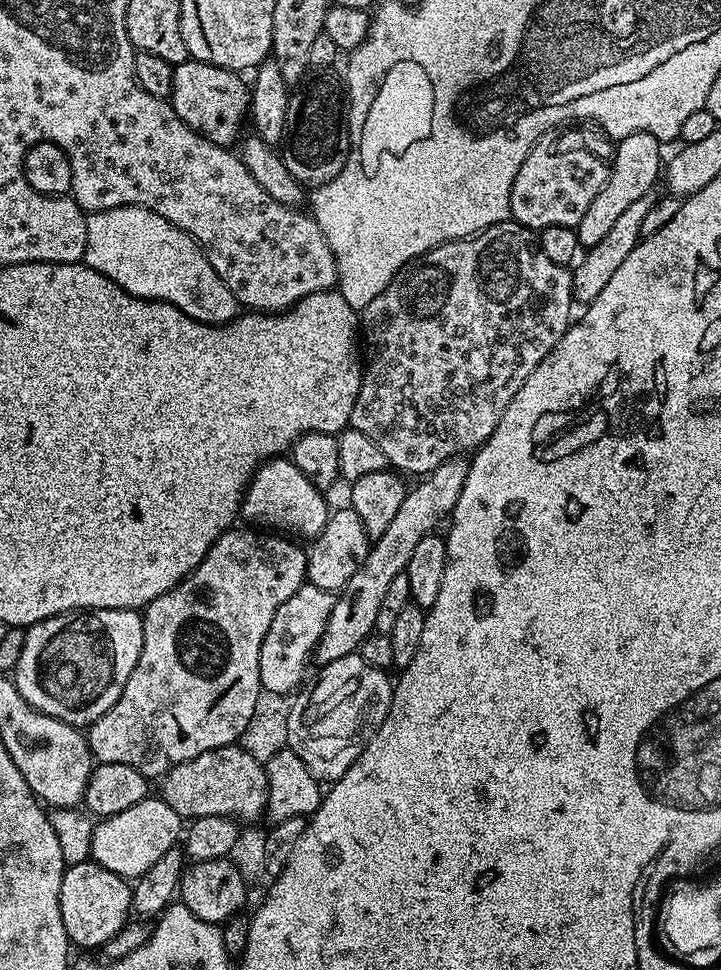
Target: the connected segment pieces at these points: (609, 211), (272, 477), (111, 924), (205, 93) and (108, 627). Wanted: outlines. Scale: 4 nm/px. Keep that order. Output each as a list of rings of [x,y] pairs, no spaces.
[[[635,132],[629,136],[623,136],[615,147],[616,153],[613,154],[612,160],[610,156],[606,182],[602,190],[598,190],[594,202],[590,202],[586,215],[582,217],[582,222],[578,222],[575,228],[578,242],[584,250],[598,246],[598,242],[602,242],[602,238],[606,238],[606,233],[614,227],[617,218],[634,202],[638,202],[642,194],[653,191],[657,187],[656,180],[658,184],[662,176],[662,156],[660,160],[662,142],[654,138],[654,134]]]
[[[273,458],[264,461],[252,475],[244,491],[242,516],[252,526],[263,526],[292,538],[315,538],[326,526],[330,515],[330,507],[324,501],[324,496],[325,493],[316,488],[314,482],[310,482],[310,478],[306,478],[306,474],[302,474],[302,470],[291,459]]]
[[[91,859],[83,860],[81,864],[70,864],[65,867],[60,891],[60,909],[62,910],[62,926],[66,926],[66,934],[73,945],[80,948],[103,949],[105,942],[114,938],[118,930],[129,923],[132,910],[132,884],[125,877],[106,870],[101,864]]]
[[[189,58],[174,67],[170,103],[178,118],[186,122],[186,126],[190,126],[210,142],[232,146],[237,143],[241,135],[240,127],[243,124],[245,127],[246,117],[250,112],[250,88],[244,79],[243,75],[231,72],[229,68],[203,64],[201,60]]]
[[[94,608],[78,612],[63,612],[61,616],[51,616],[37,624],[27,625],[24,637],[26,646],[22,646],[22,658],[18,658],[18,666],[14,673],[18,694],[22,694],[22,698],[26,698],[26,702],[30,702],[30,706],[34,706],[39,712],[50,714],[67,724],[91,726],[95,720],[102,718],[102,714],[106,714],[106,710],[110,710],[110,706],[114,706],[114,702],[118,702],[126,686],[126,678],[130,678],[134,666],[138,666],[138,658],[142,654],[142,642],[144,641],[144,618],[134,608]]]

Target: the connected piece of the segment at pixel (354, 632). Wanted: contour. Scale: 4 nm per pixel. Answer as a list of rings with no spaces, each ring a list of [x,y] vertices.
[[[460,458],[448,460],[416,482],[413,488],[411,485],[405,491],[402,506],[398,509],[398,514],[394,514],[390,527],[371,541],[366,562],[358,566],[354,578],[350,578],[350,582],[346,582],[344,589],[336,596],[336,604],[330,610],[326,630],[314,653],[317,665],[323,666],[338,658],[353,655],[362,641],[373,635],[378,610],[382,607],[382,598],[386,595],[390,582],[394,582],[394,578],[404,572],[406,562],[410,562],[418,542],[433,535],[439,529],[436,527],[439,526],[440,520],[447,521],[451,517],[468,473],[468,464],[462,461]]]

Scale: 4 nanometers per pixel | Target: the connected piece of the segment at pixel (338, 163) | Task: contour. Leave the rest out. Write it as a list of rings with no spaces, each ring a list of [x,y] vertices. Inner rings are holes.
[[[320,70],[305,76],[291,89],[286,106],[284,138],[278,145],[278,151],[282,162],[286,162],[286,170],[290,170],[290,174],[305,186],[319,186],[338,178],[352,150],[346,88],[332,74],[331,71]]]

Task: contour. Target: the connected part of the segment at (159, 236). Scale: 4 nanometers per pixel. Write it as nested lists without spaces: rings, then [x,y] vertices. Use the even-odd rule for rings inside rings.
[[[111,208],[91,213],[84,230],[83,263],[106,278],[115,280],[117,286],[132,296],[141,296],[144,300],[161,300],[172,304],[182,314],[194,318],[203,324],[228,324],[238,315],[238,305],[234,294],[218,278],[214,266],[206,259],[203,251],[198,250],[189,237],[183,235],[166,218],[147,208]]]

